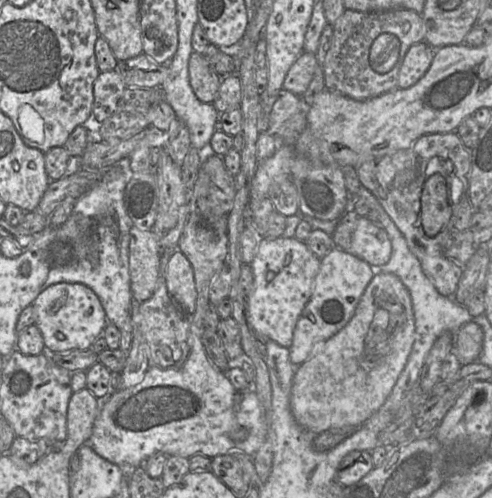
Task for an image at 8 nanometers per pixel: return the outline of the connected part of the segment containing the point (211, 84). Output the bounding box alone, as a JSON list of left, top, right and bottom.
[189,53,222,103]

